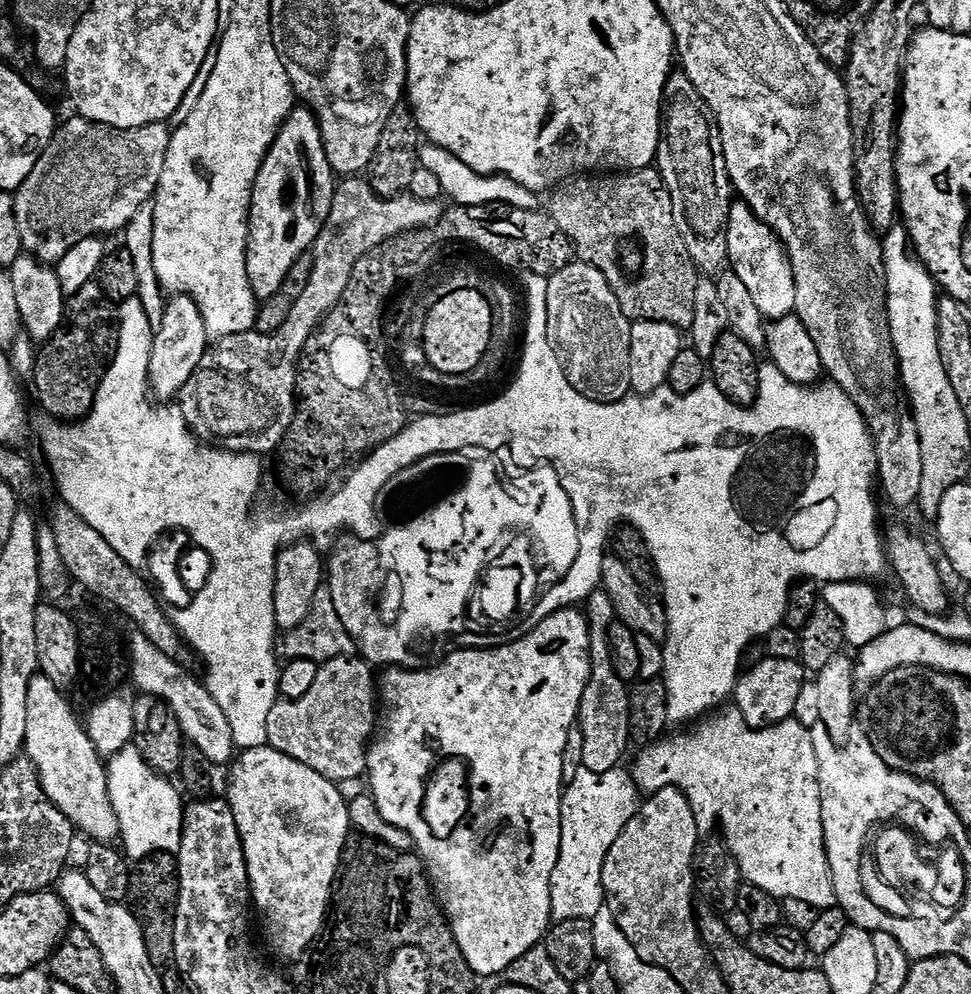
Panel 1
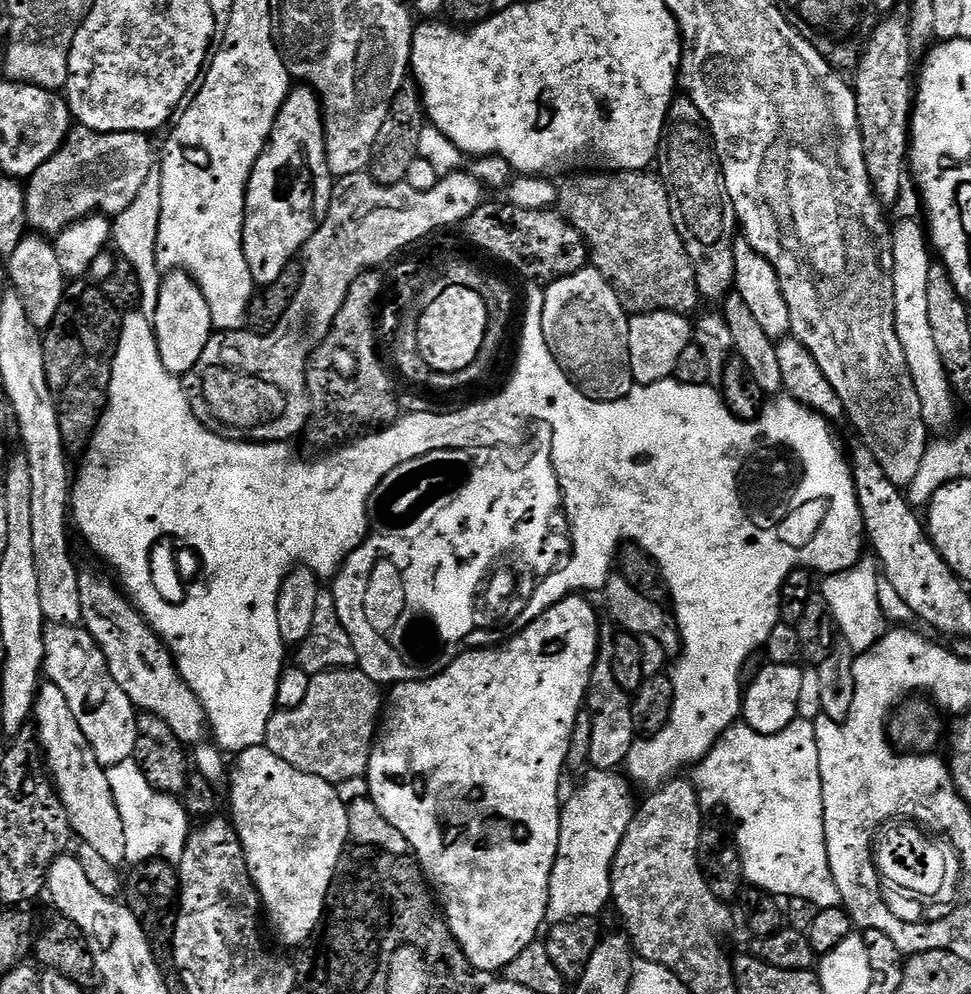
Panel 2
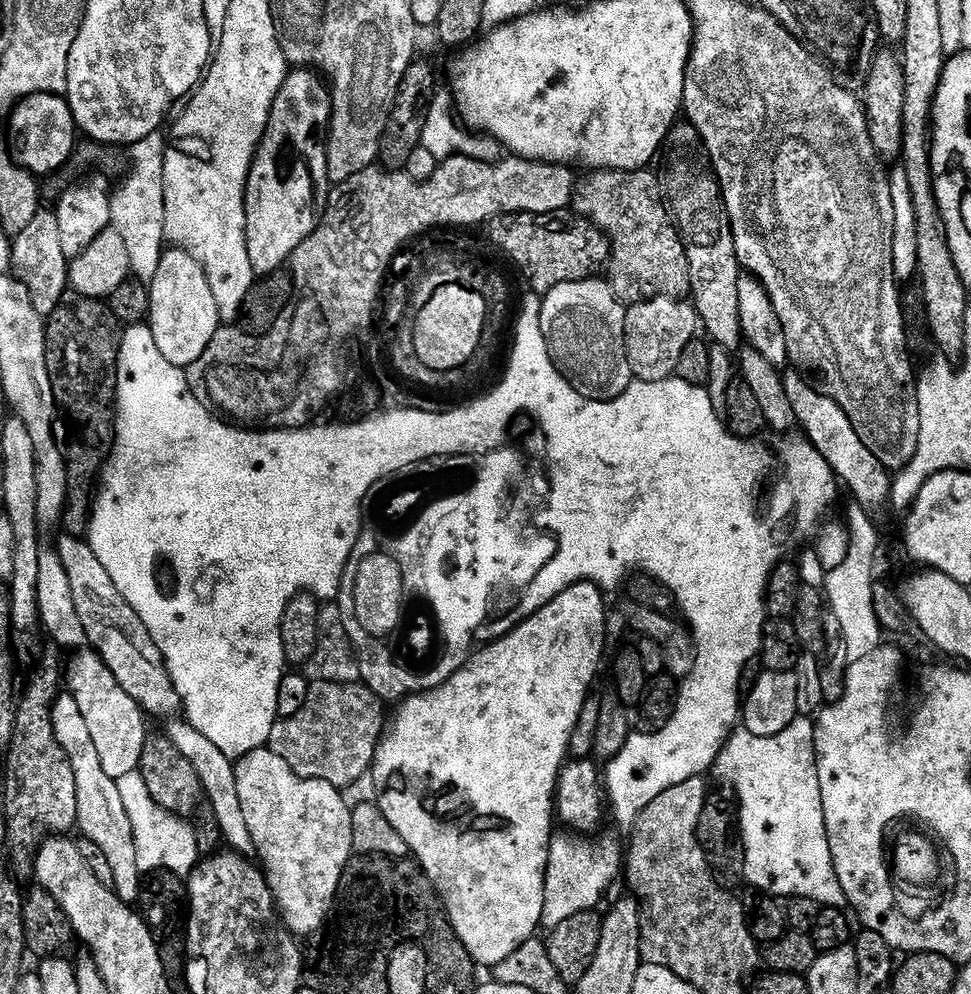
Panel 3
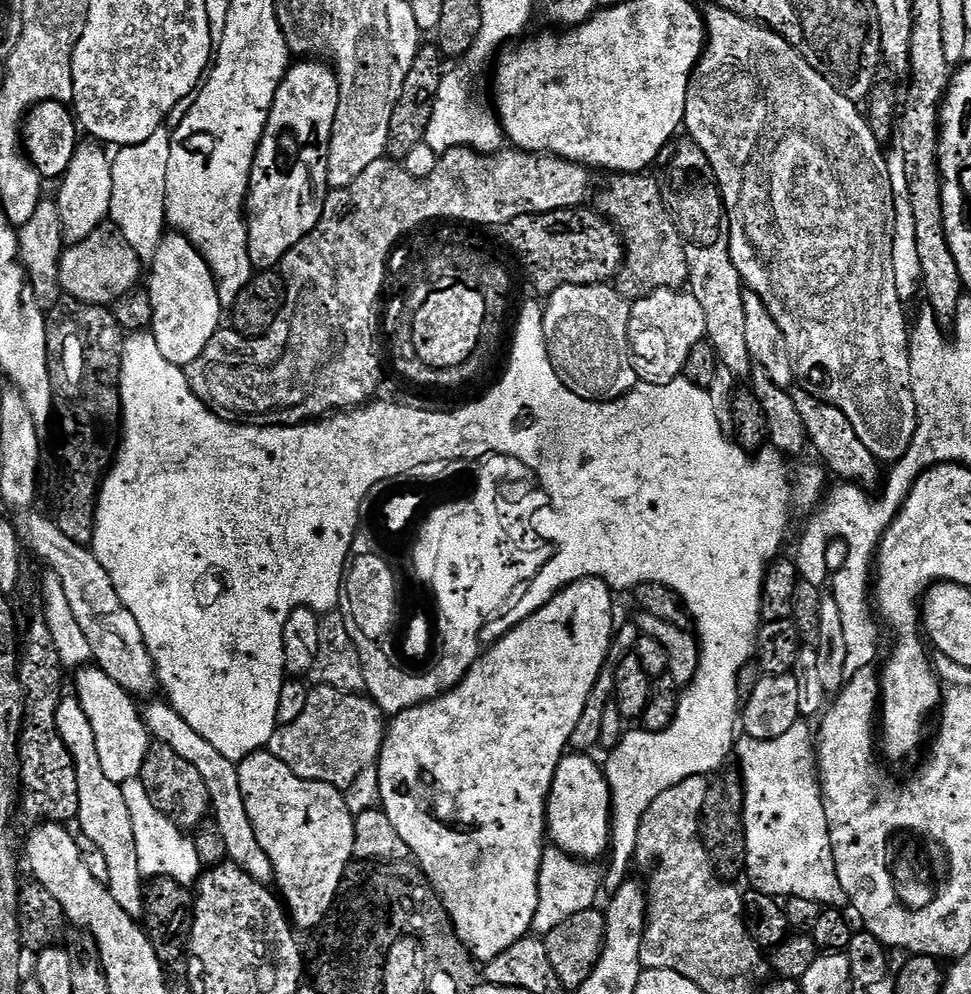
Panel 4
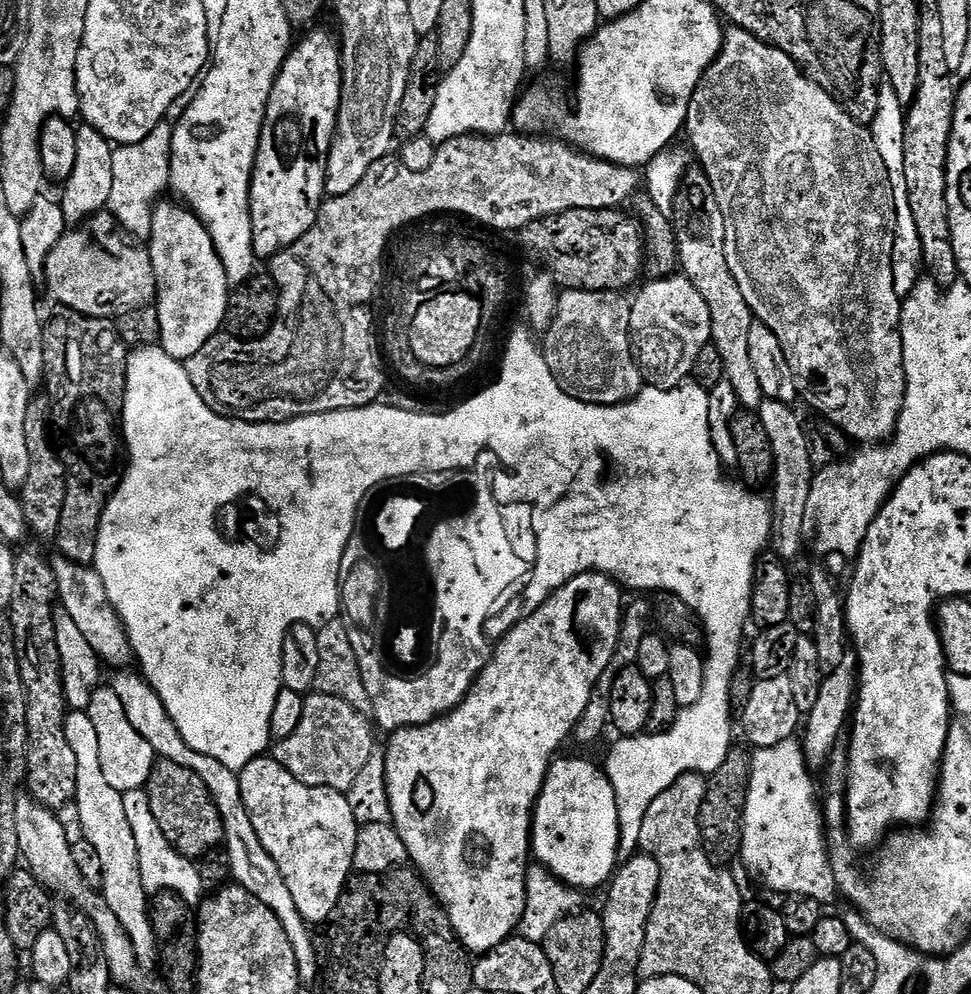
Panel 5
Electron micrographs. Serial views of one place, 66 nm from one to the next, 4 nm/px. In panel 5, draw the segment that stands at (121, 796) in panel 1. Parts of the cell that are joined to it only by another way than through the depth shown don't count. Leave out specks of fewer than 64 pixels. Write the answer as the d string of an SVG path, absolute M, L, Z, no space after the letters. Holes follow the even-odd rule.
M147 791L125 792L124 805L126 806L126 818L130 822L130 830L134 830L134 838L138 842L138 862L142 870L142 882L145 888L153 893L177 892L184 897L187 904L195 905L196 892L205 891L199 867L188 857L183 856L177 848L172 847L171 842L162 834L162 826L158 826L158 818L150 810Z

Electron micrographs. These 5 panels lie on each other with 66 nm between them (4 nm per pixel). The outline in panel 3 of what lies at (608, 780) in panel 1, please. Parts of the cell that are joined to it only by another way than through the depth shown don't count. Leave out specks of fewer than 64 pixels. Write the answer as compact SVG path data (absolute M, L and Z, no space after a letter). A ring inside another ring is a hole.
M576 836L553 839L548 848L548 869L546 870L546 890L542 902L541 925L545 929L557 928L566 918L599 909L600 899L608 892L608 887L622 872L622 848L612 840L579 840Z

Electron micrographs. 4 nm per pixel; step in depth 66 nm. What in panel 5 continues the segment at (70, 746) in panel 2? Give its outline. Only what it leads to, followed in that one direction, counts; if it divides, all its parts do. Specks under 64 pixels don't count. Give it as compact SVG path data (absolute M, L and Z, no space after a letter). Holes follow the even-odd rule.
M69 711L64 717L64 733L66 742L70 742L70 750L74 750L74 758L78 758L74 809L76 808L77 814L80 815L82 830L80 832L98 850L98 855L102 858L102 874L105 875L102 895L110 910L118 914L118 920L130 934L141 965L149 966L148 964L152 963L155 965L158 960L158 949L150 911L150 892L142 882L138 842L126 818L124 793L114 790L114 786L106 782L106 774L102 774L102 754L98 754L98 733L94 731L94 722L90 722L87 711Z

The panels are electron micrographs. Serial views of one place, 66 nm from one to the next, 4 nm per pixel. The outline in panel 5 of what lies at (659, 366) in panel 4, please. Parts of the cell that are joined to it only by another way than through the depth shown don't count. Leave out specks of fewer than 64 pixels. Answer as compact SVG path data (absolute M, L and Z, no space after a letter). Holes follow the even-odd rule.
M673 274L653 279L631 301L632 347L643 379L658 388L676 388L691 377L698 354L712 343L712 319L706 298L687 276Z

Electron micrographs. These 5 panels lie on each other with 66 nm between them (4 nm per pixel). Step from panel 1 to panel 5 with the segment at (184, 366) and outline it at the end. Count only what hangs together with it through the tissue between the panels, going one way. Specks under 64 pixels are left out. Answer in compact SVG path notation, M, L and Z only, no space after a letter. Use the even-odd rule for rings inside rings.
M180 202L162 203L157 203L152 210L152 237L146 244L156 279L154 307L158 310L160 323L158 343L166 354L170 354L170 358L187 362L194 354L198 354L198 350L202 350L202 346L206 346L206 342L210 342L212 336L217 335L225 327L228 319L230 285L226 278L226 270L216 253L214 242L203 222L196 217L196 213Z

